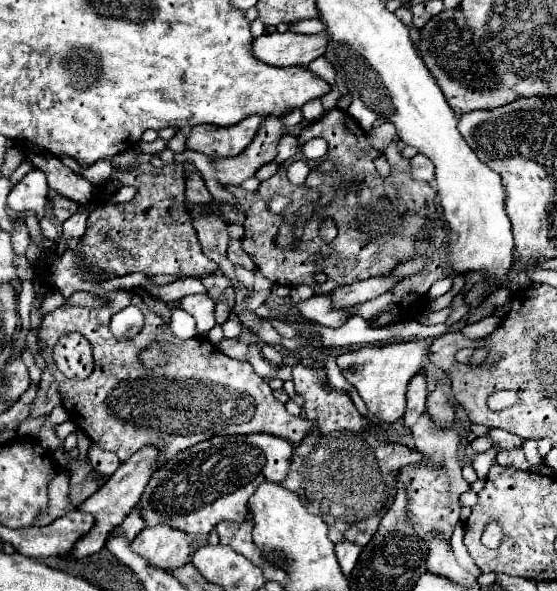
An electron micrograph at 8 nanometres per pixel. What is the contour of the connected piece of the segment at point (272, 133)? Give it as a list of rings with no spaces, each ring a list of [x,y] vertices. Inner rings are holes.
[[[265,116],[265,122],[261,124],[257,136],[239,156],[215,160],[217,180],[233,182],[233,186],[239,186],[243,180],[251,178],[257,172],[257,168],[275,160],[281,136],[283,136],[283,118]]]

